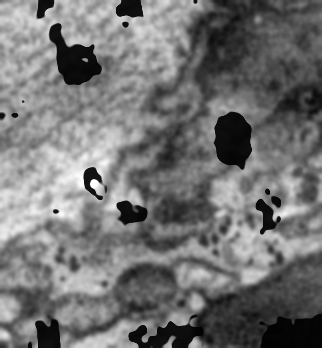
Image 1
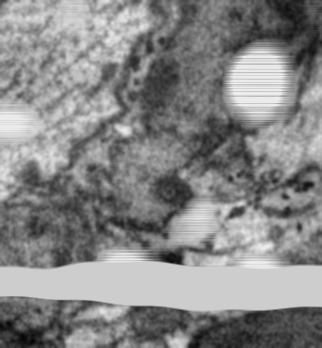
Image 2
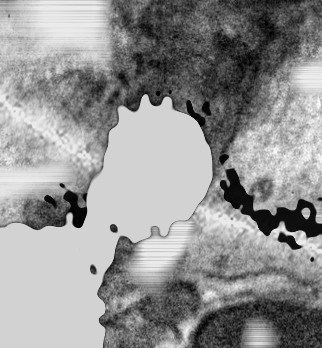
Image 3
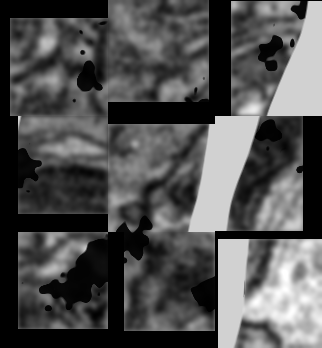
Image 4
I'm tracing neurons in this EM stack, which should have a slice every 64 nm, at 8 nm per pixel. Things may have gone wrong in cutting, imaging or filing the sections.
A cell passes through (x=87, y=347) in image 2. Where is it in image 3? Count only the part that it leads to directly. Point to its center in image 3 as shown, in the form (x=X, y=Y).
(x=114, y=336)

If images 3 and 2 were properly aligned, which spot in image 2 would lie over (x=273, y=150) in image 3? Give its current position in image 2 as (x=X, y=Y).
(x=283, y=148)

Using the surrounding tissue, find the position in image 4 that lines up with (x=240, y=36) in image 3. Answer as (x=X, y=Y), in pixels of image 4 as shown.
(x=254, y=160)

